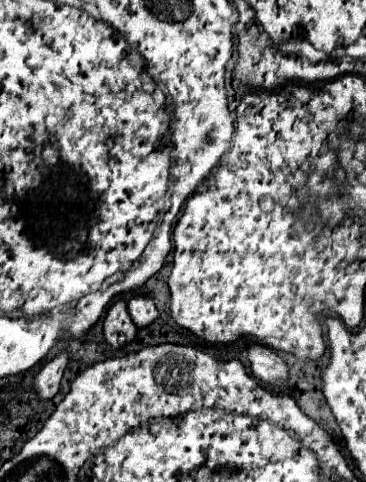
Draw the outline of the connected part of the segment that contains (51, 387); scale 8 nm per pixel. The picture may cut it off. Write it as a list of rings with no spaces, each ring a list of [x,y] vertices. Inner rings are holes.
[[[60,353],[50,363],[42,367],[42,371],[34,379],[34,391],[42,401],[50,401],[60,391],[60,379],[68,365],[68,355]]]

